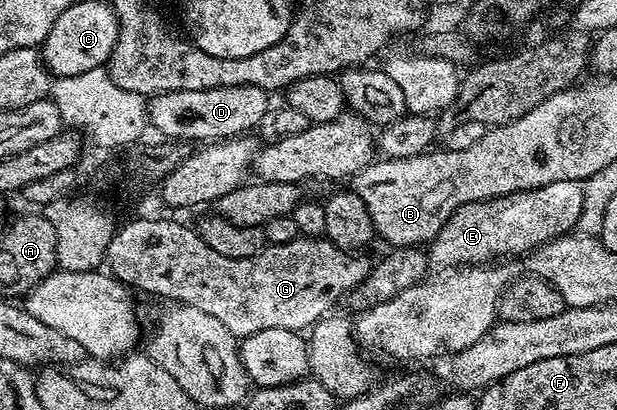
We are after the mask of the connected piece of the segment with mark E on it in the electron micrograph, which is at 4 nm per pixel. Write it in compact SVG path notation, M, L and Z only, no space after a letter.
M557 182L540 188L512 192L508 196L480 200L456 208L456 212L440 228L428 246L431 263L442 268L463 264L490 264L501 254L529 255L553 238L561 238L573 231L584 208L581 182Z

